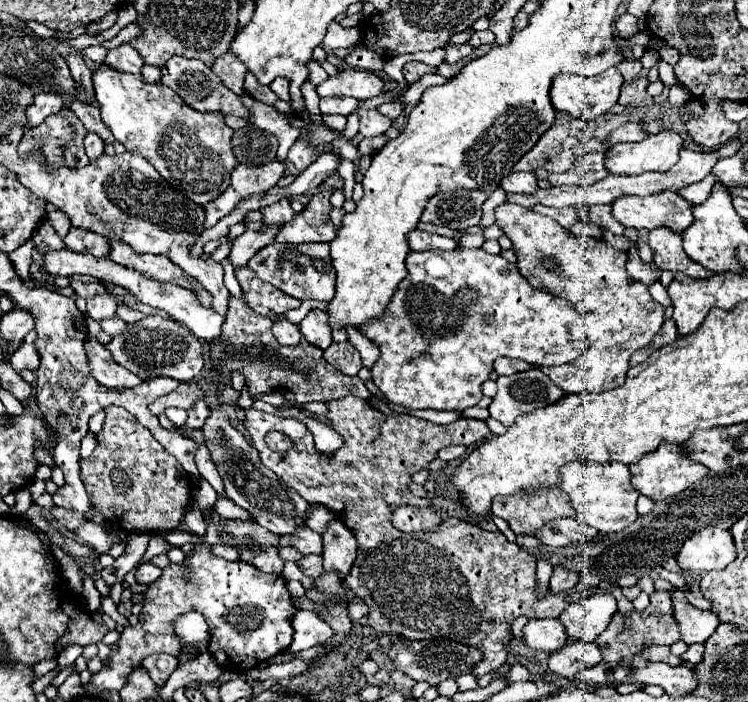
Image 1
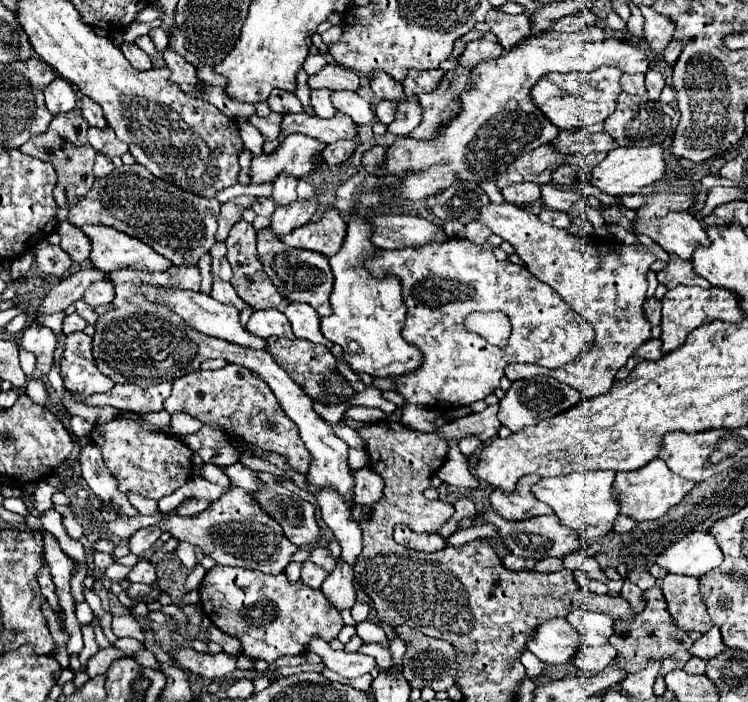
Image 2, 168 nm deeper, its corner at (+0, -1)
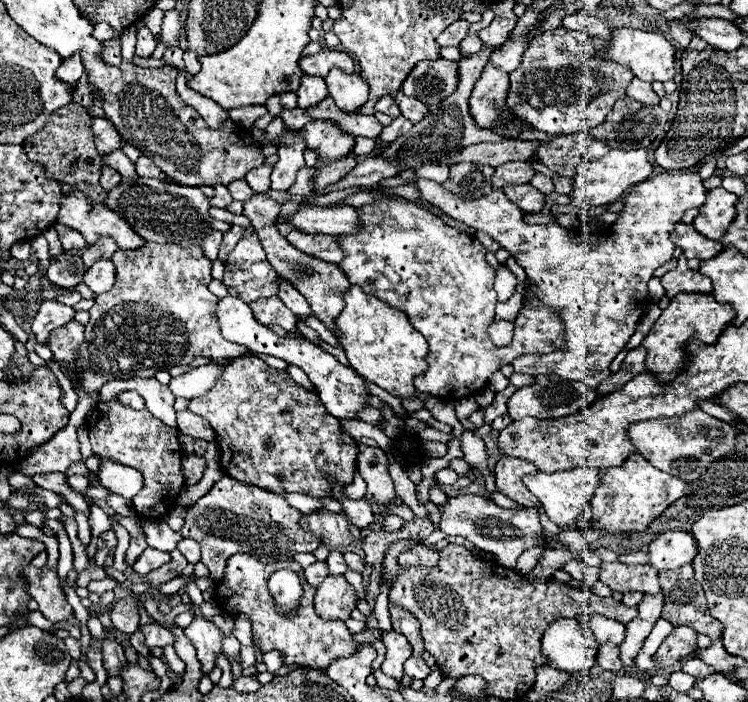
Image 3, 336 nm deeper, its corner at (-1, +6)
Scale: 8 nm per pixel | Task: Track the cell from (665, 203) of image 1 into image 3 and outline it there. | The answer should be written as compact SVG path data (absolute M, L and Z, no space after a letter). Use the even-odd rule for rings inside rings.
M676 222L674 230L670 232L670 240L678 248L682 248L682 252L688 258L688 266L694 270L698 270L698 264L702 260L716 256L722 248L720 242L700 236L700 232L694 228L694 224L684 224L684 222Z

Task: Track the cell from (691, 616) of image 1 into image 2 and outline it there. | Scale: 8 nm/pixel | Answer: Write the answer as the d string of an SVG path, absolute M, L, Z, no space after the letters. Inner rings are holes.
M711 629L699 641L693 643L693 647L689 649L689 653L695 655L695 657L699 657L699 659L709 661L711 657L717 657L717 653L723 653L723 649L725 649L725 645L721 641L719 629Z

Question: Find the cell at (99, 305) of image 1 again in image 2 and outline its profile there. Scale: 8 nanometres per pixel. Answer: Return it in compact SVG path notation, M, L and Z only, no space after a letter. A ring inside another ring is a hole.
M103 279L103 281L97 281L93 283L91 287L87 287L85 291L85 297L83 297L91 307L97 307L97 305L107 305L113 301L113 283Z

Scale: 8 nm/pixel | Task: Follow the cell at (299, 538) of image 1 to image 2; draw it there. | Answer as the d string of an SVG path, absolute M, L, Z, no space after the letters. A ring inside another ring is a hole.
M315 547L313 553L311 553L311 561L313 561L315 565L323 567L323 569L329 571L329 573L331 573L331 571L335 569L335 565L337 565L337 561L331 557L331 553L329 553L327 547Z

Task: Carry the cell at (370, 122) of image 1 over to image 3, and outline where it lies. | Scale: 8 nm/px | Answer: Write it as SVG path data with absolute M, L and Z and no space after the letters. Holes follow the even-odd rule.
M332 70L326 76L326 84L330 98L334 98L336 106L346 112L358 112L368 100L368 84L360 78L360 74Z

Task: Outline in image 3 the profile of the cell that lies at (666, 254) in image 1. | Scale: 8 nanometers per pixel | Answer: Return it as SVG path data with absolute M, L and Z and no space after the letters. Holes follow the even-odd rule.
M683 254L678 259L674 270L666 272L660 280L668 298L676 296L678 292L702 292L702 294L712 292L712 282L704 274L690 270Z

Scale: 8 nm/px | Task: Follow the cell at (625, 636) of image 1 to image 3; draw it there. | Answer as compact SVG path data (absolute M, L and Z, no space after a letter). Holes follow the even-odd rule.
M676 626L670 636L664 638L658 652L652 656L656 668L672 668L676 662L692 656L696 650L696 632L688 626Z

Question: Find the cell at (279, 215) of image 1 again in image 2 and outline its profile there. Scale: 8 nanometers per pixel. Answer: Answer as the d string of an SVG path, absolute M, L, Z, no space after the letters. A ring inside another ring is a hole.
M279 173L279 177L273 181L273 197L275 197L277 205L289 205L291 201L295 201L295 197L297 197L295 187L297 187L297 177Z

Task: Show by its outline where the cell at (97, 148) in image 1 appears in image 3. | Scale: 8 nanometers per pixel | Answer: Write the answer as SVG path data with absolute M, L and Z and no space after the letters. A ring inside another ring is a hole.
M102 166L102 172L100 172L100 184L106 188L106 190L110 190L112 186L116 186L118 182L120 182L120 174L116 174L116 170L112 170L110 166Z

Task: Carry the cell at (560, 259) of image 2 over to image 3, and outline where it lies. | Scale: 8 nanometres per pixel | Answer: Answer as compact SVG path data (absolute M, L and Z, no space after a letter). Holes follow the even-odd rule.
M662 172L654 178L648 178L648 182L640 182L640 186L632 186L632 190L624 198L622 216L608 230L592 238L582 238L572 230L562 228L558 222L542 226L524 222L524 212L514 202L510 202L502 190L494 190L492 194L482 196L478 200L460 200L454 194L448 194L448 190L444 190L440 184L430 180L418 180L418 188L424 200L432 202L442 212L464 222L466 226L490 234L500 246L504 246L518 260L518 264L524 266L526 276L534 282L534 290L538 292L540 300L556 308L556 314L562 314L560 318L566 324L566 348L542 356L519 356L518 360L512 362L514 372L530 376L536 376L540 372L554 372L566 380L584 382L590 388L598 388L598 384L608 378L612 360L634 334L636 324L642 318L642 312L648 302L648 280L652 278L654 270L666 260L670 260L674 254L676 246L668 238L672 226L682 218L688 208L700 208L706 198L704 184L696 172Z

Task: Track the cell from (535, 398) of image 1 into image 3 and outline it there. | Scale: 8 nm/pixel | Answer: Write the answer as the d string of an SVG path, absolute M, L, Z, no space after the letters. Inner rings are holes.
M538 374L534 378L534 384L524 386L524 388L516 390L510 396L510 400L508 400L508 416L512 420L522 420L526 416L560 418L560 416L570 416L574 412L584 410L594 400L596 400L596 390L584 386L582 382L568 382L568 380L562 380L556 374Z

